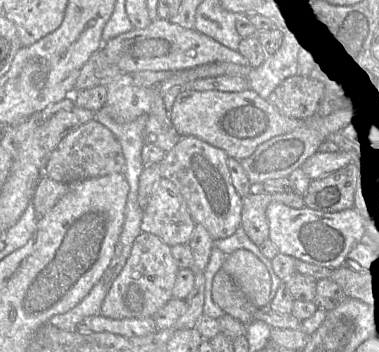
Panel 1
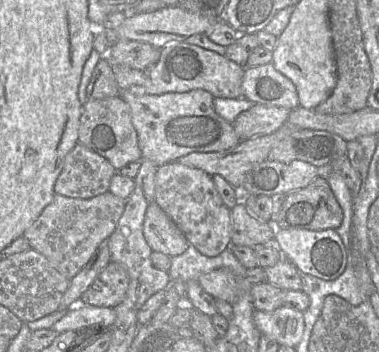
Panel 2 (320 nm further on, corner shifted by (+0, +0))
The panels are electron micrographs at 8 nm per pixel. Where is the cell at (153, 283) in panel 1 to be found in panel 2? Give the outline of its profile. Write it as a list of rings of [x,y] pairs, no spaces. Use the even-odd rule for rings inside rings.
[[[109,262],[91,286],[80,298],[83,305],[115,308],[125,298],[129,285],[126,267],[118,262]]]

